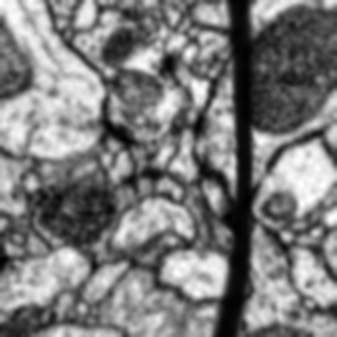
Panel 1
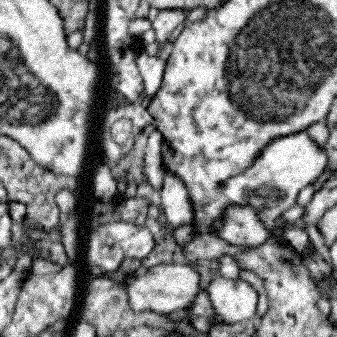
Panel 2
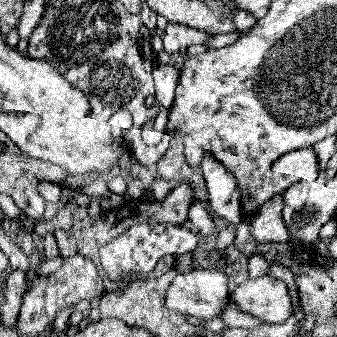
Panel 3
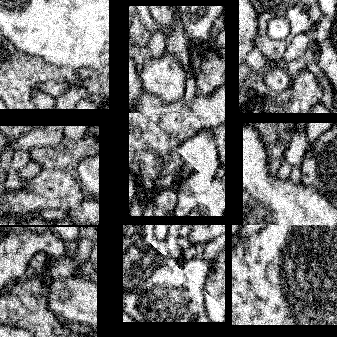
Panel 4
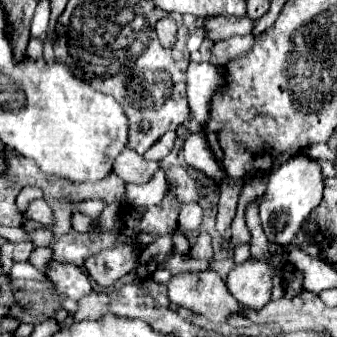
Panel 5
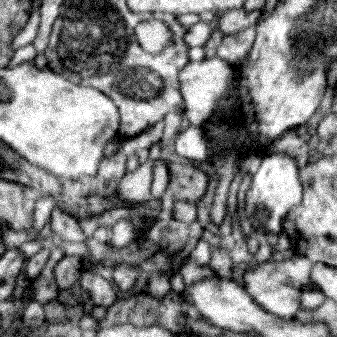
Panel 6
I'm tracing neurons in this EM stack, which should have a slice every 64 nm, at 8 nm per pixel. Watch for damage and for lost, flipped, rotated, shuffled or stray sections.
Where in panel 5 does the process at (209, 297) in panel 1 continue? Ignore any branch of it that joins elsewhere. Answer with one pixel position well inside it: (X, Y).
(205, 292)

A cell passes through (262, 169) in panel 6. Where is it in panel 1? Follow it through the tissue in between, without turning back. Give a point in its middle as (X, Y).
(302, 177)

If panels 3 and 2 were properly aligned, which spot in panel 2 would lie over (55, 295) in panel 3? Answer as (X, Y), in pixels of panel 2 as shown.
(57, 297)

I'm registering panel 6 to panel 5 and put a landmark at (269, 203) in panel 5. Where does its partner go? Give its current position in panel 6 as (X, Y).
(256, 196)

